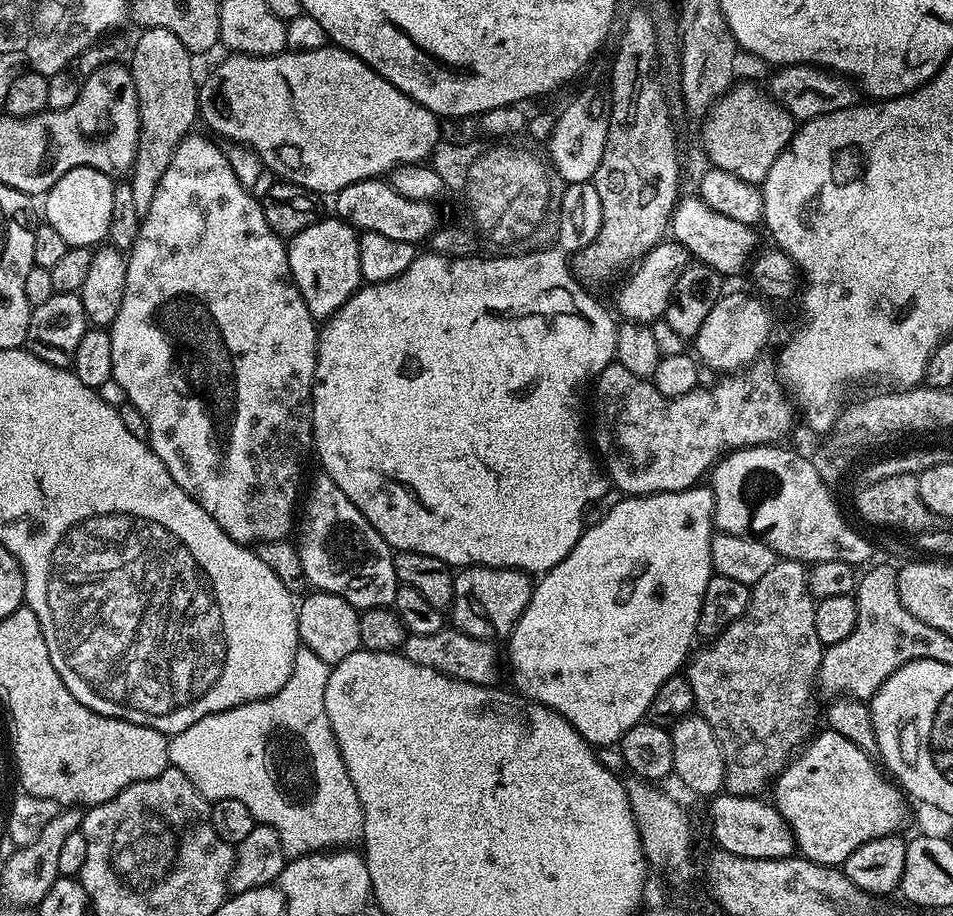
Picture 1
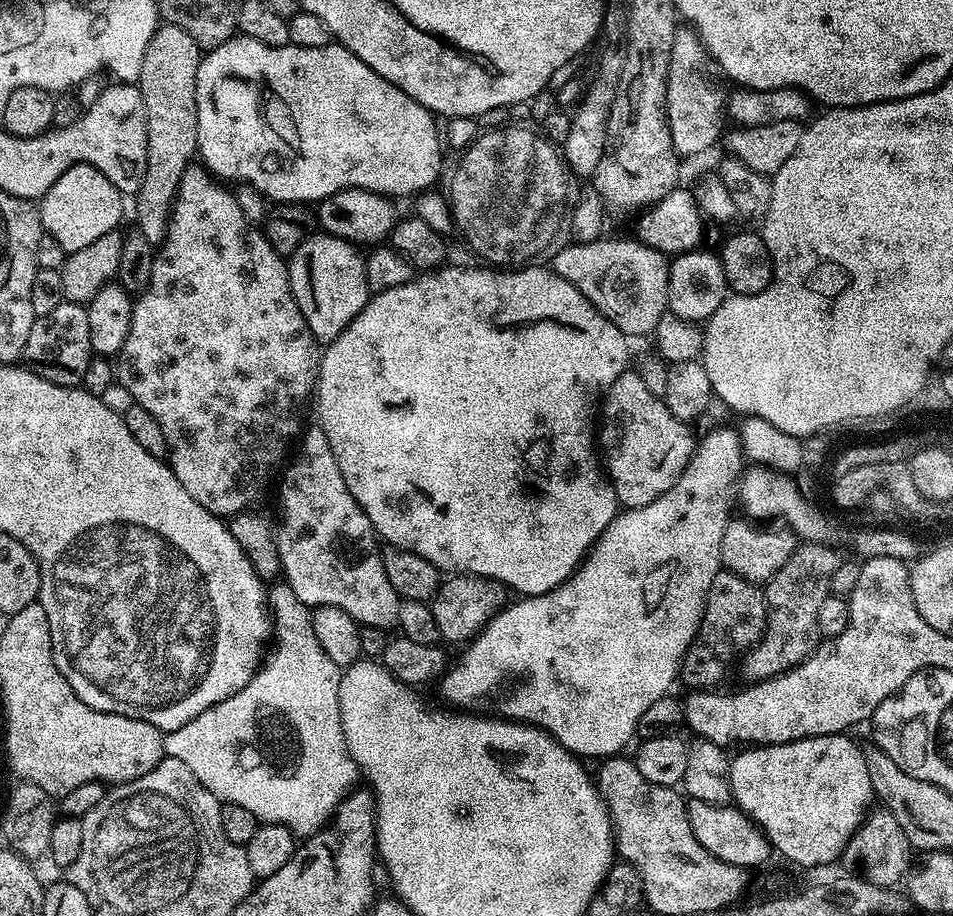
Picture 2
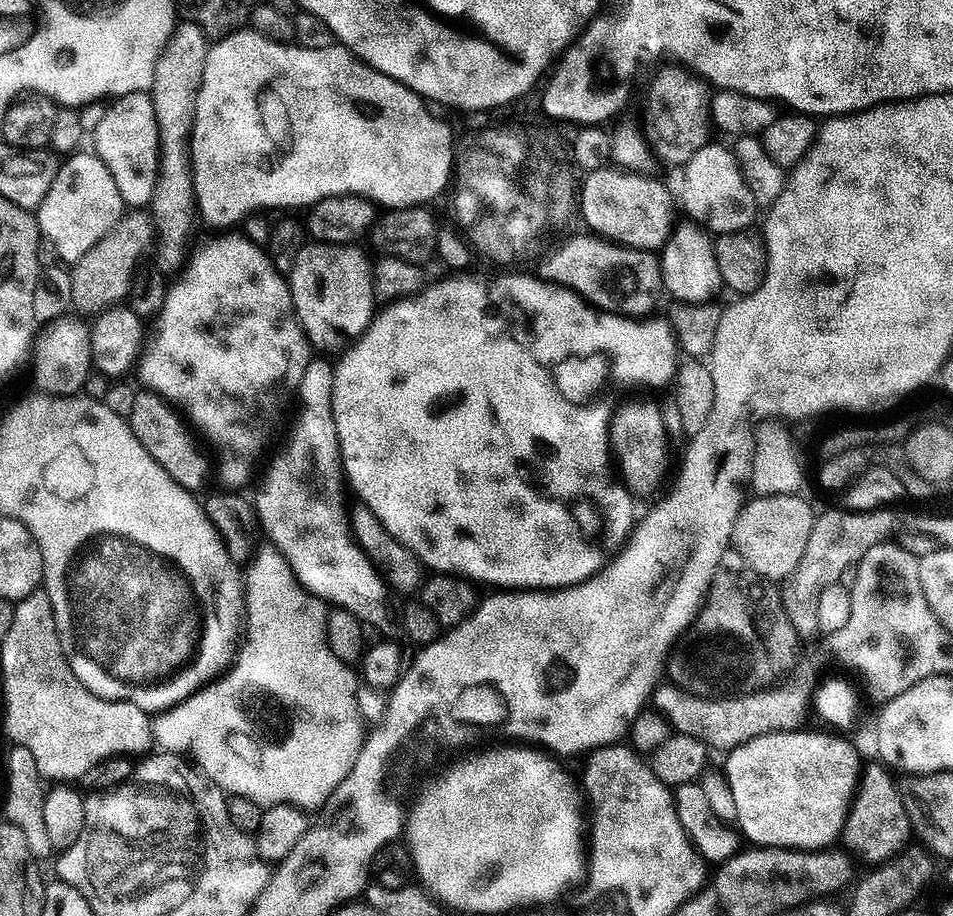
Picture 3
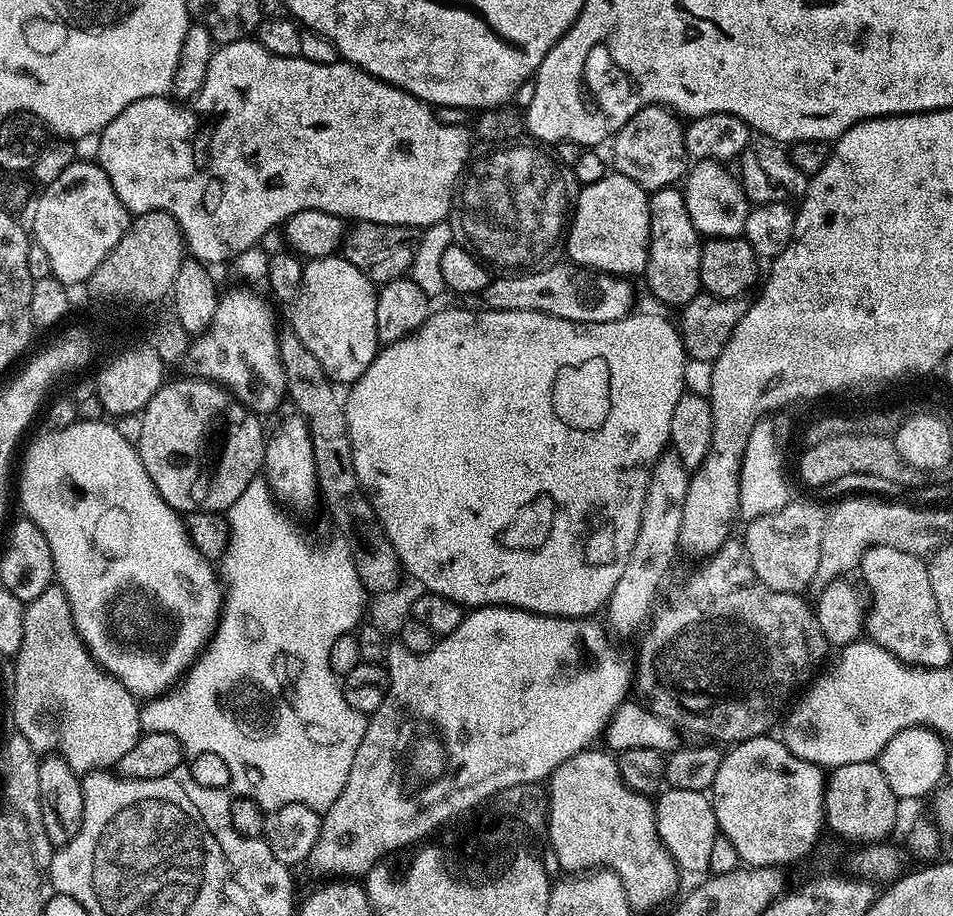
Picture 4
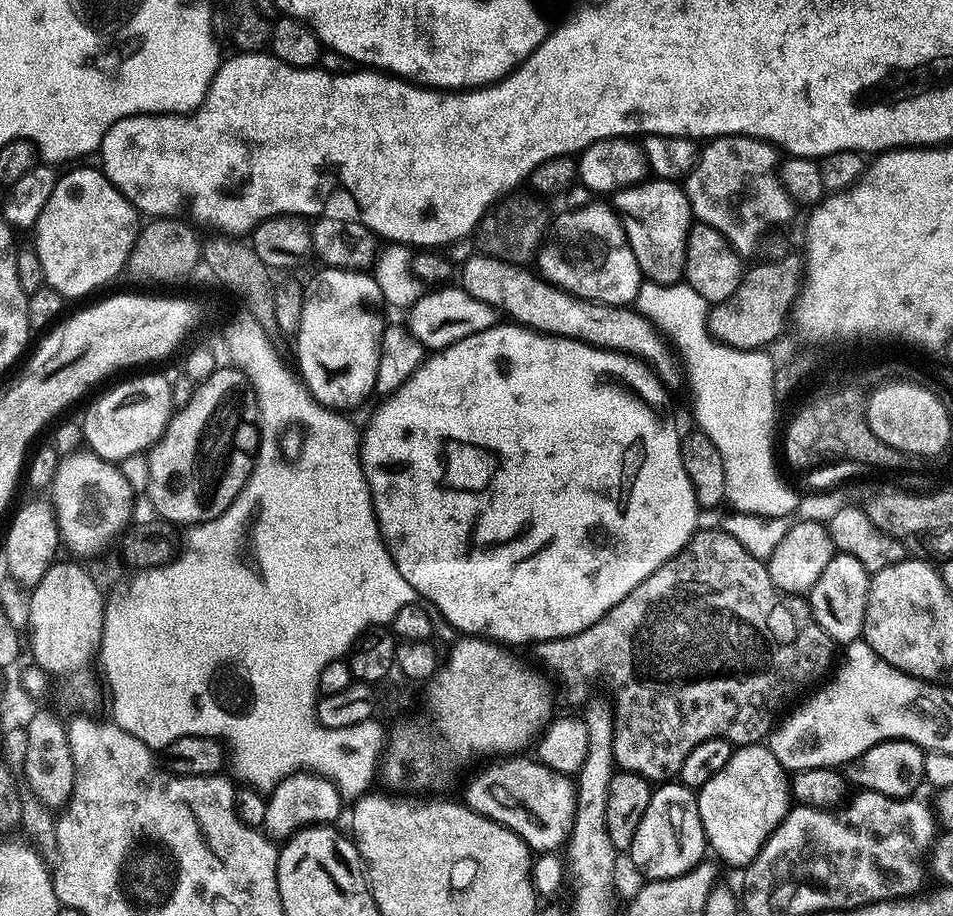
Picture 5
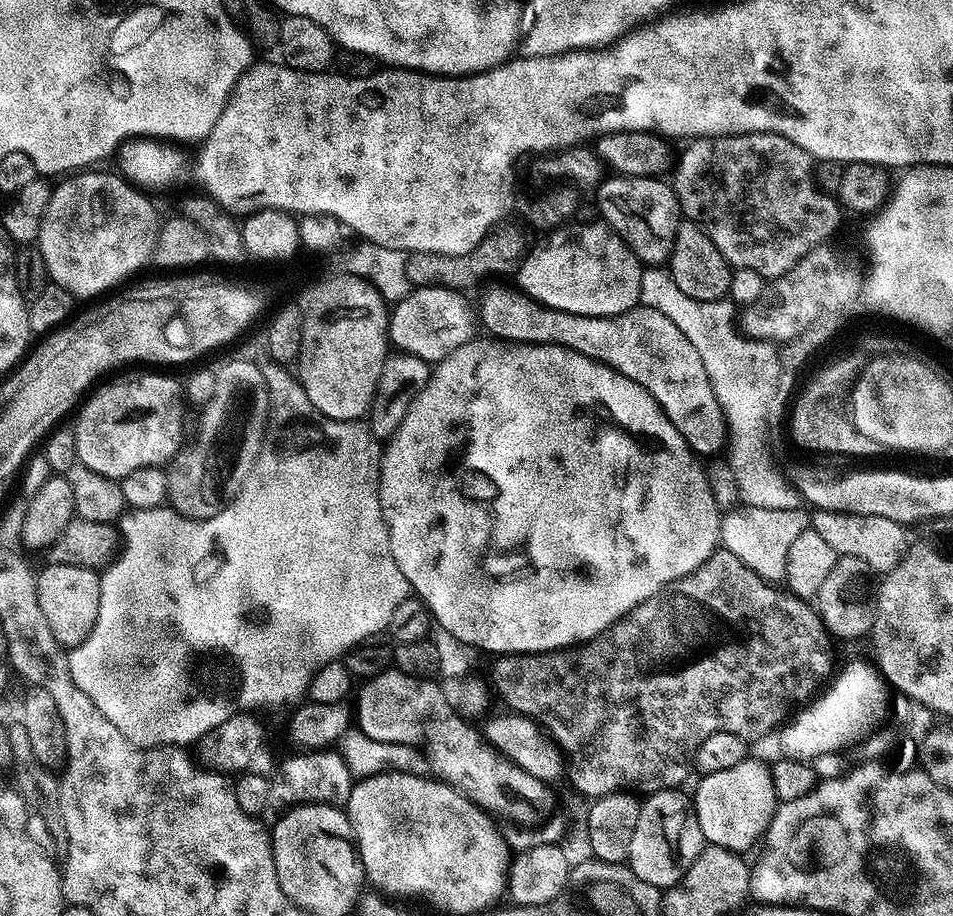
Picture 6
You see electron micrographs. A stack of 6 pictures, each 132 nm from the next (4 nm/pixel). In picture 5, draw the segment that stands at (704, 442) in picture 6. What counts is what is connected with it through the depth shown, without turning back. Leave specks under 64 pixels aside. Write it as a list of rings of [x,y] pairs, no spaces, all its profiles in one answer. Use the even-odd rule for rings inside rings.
[[[475,255],[461,266],[459,287],[463,288],[466,294],[478,298],[478,302],[486,302],[497,310],[505,308],[515,323],[525,325],[536,332],[546,332],[550,336],[568,336],[571,340],[593,344],[596,348],[639,354],[657,369],[670,367],[672,360],[674,364],[673,353],[664,337],[635,307],[584,300],[580,296],[563,292],[561,288],[555,288],[533,269],[532,273],[531,267],[502,262],[493,256]]]

